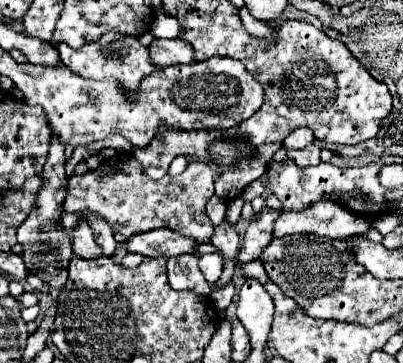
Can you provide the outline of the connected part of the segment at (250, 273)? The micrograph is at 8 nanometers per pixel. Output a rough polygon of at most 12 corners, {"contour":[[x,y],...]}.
{"contour":[[260,259],[242,263],[244,277],[268,281]]}

